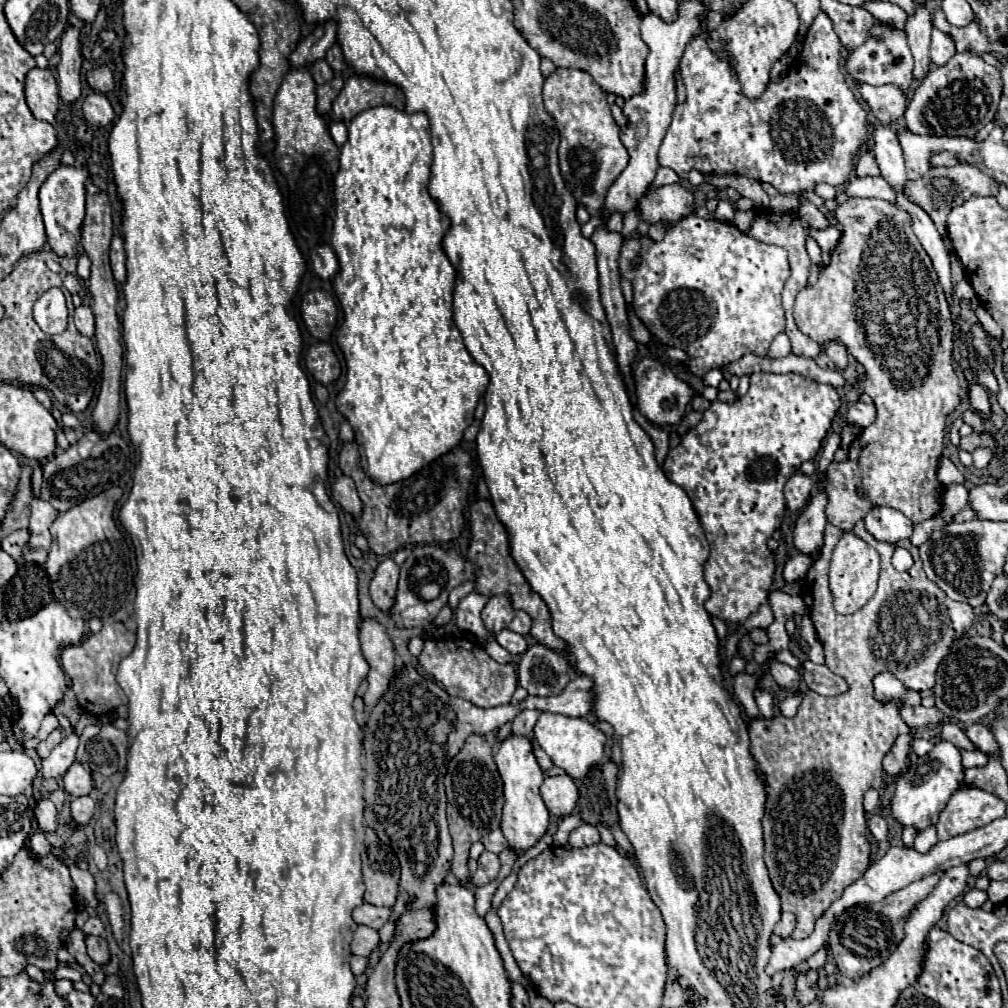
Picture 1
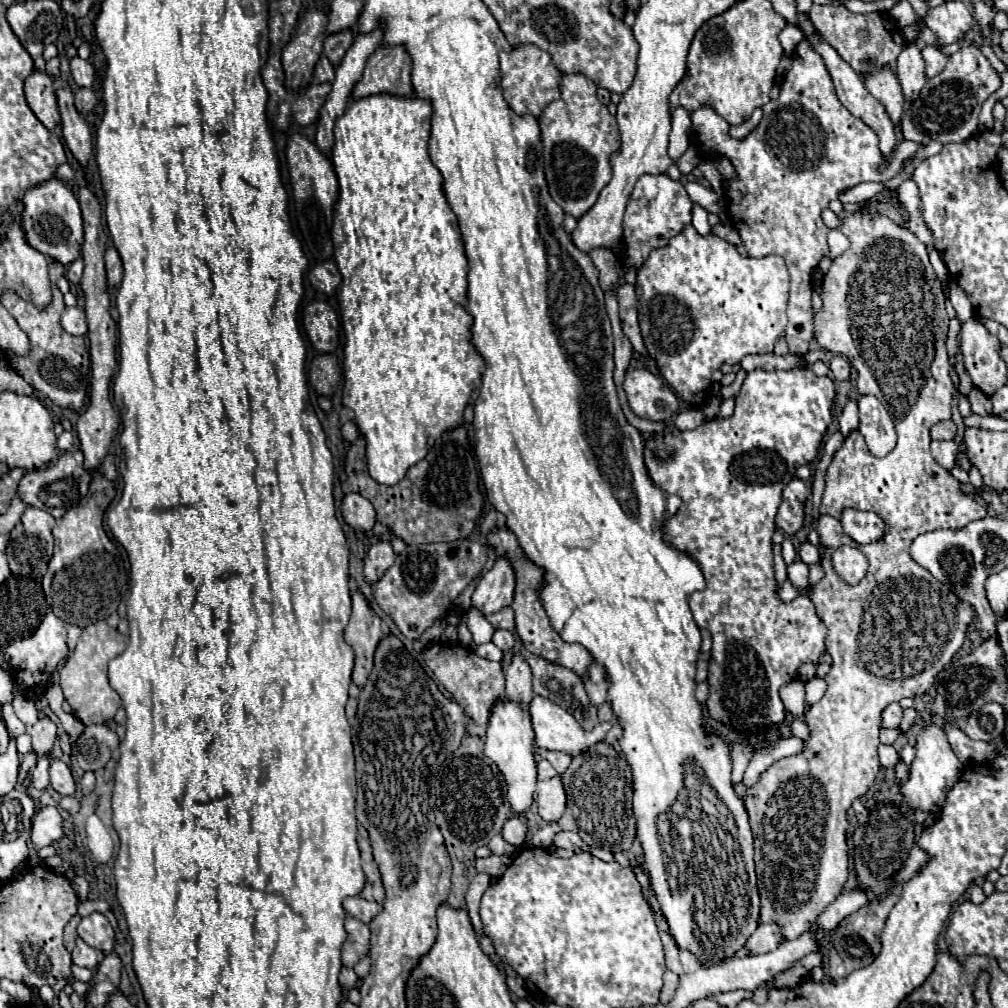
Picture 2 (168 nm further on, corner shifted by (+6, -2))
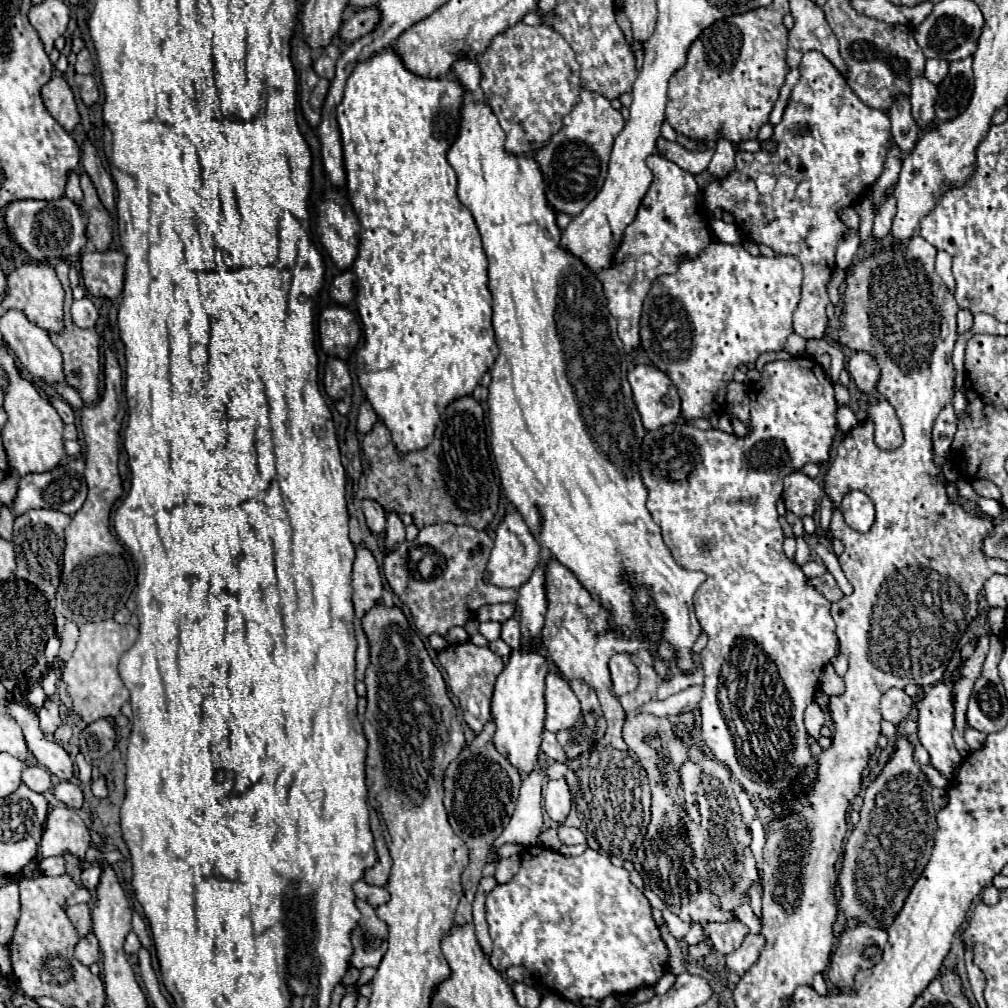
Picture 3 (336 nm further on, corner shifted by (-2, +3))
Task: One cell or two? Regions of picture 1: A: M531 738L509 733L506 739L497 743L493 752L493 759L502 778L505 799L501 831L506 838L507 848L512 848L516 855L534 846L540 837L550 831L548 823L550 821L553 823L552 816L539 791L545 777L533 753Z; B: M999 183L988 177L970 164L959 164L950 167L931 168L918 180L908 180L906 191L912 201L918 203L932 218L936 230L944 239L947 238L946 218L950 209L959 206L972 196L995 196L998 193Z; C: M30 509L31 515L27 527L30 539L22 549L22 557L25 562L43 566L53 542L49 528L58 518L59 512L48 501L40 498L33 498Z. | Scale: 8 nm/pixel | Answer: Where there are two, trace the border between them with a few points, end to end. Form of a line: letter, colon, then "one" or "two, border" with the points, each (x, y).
A: one
B: one
C: one

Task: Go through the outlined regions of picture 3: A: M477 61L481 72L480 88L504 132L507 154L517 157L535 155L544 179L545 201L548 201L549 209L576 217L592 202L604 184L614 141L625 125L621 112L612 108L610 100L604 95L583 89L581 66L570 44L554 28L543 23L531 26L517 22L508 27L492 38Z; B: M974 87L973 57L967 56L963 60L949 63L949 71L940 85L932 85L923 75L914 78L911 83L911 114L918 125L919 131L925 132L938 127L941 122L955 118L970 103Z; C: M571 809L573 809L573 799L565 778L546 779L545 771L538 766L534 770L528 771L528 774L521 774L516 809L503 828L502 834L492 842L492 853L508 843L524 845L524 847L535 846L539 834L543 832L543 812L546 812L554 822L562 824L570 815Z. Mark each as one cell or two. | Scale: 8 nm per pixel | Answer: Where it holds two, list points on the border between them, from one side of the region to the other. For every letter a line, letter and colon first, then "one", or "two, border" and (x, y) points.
A: two, border (582, 88), (579, 92), (579, 100), (562, 119), (562, 126), (536, 155)
B: two, border (937, 85), (934, 118), (928, 125), (929, 128)
C: two, border (546, 779), (540, 787), (540, 798), (544, 811)

